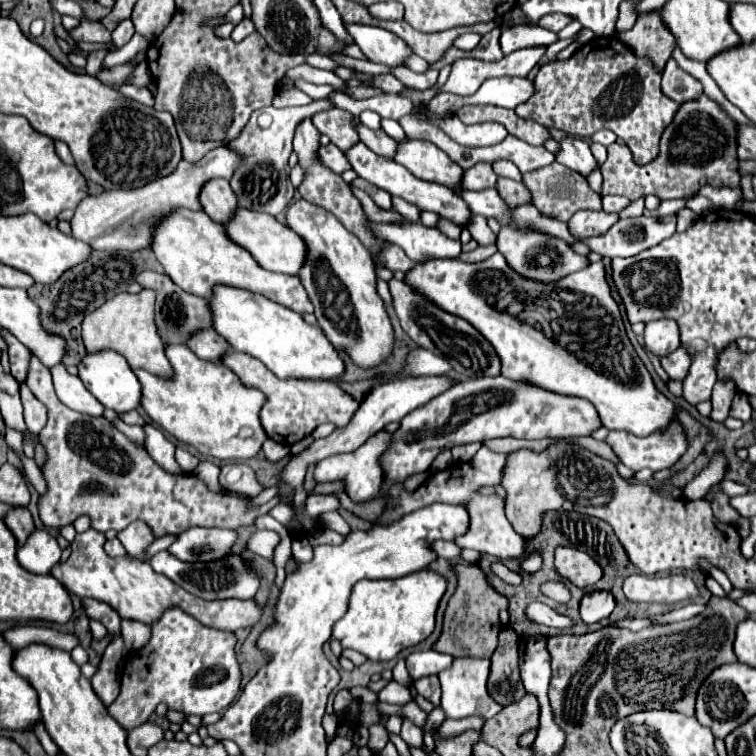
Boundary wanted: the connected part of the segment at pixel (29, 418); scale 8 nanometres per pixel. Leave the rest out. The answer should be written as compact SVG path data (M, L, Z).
M26 383L20 385L22 403L24 403L24 421L30 433L40 433L46 425L46 407L32 395Z

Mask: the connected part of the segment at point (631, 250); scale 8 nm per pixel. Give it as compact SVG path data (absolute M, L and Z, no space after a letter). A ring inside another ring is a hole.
M676 214L664 219L622 219L606 235L586 239L592 251L604 257L632 257L644 249L658 245L676 232Z

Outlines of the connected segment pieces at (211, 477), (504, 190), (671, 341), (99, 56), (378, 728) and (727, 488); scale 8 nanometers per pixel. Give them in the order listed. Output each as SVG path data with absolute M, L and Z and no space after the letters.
M202 461L196 471L194 471L212 491L220 493L220 487L218 487L218 474L220 473L220 468L212 463L212 461Z
M500 177L496 189L498 189L500 197L506 201L506 205L512 207L512 209L514 209L514 207L520 207L520 205L526 205L526 203L532 203L532 195L530 195L530 191L524 187L524 183L518 183L518 181Z
M672 319L650 321L644 331L644 345L656 355L664 357L680 347L680 329Z
M100 49L100 51L94 51L94 53L88 55L88 65L86 65L86 73L88 75L96 75L102 69L104 55L106 55L106 49Z
M377 723L368 728L369 731L369 741L367 746L372 751L381 751L386 746L387 742L389 741L389 736L381 724Z
M722 480L719 483L721 490L726 493L729 497L735 497L738 495L743 495L748 493L748 488L746 485L739 484L731 480Z

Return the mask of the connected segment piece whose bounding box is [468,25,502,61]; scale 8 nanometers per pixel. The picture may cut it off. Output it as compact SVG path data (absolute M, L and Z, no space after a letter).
M498 25L498 27L492 29L490 33L486 33L486 35L482 37L480 45L478 45L474 51L470 51L468 55L474 57L474 59L486 59L486 61L490 61L490 59L500 59L500 57L502 57L502 49L500 49L500 45L498 45L500 31L502 31L502 27Z

